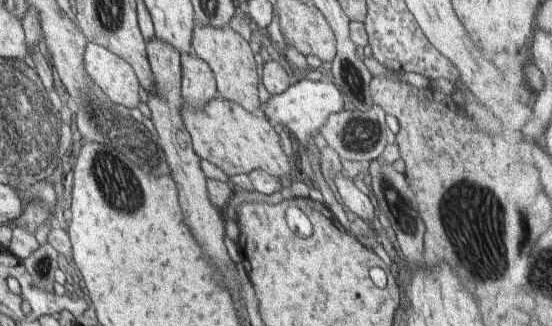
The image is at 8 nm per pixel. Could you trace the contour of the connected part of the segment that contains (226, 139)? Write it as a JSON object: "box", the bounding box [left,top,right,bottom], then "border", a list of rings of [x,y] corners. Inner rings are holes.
{"box":[182,96,291,178],"border":[[[216,96],[202,108],[190,108],[183,102],[182,120],[190,134],[194,151],[200,159],[211,162],[229,178],[246,175],[248,171],[257,169],[274,178],[291,172],[290,160],[282,149],[274,125],[259,111],[247,112],[242,106]]]}

